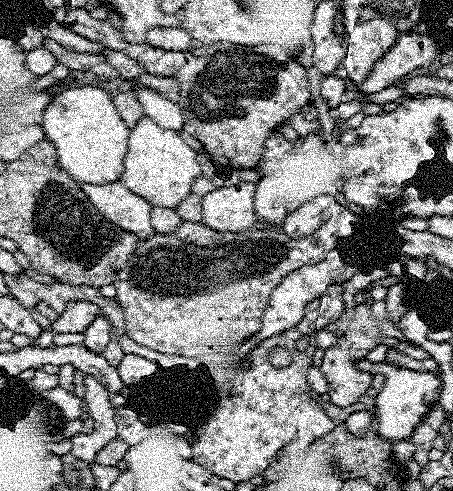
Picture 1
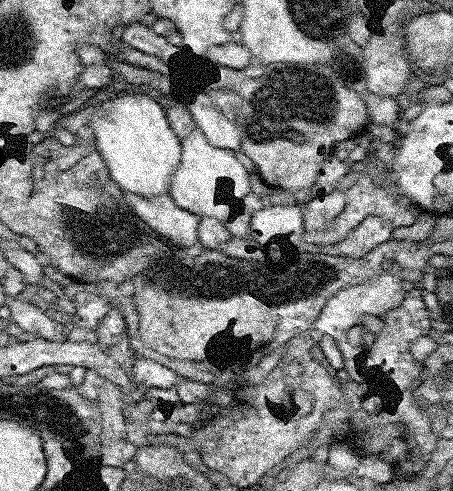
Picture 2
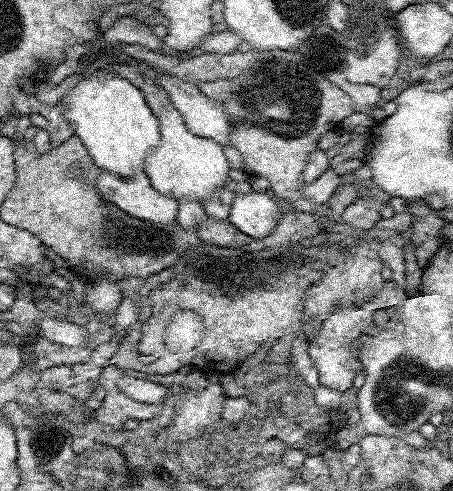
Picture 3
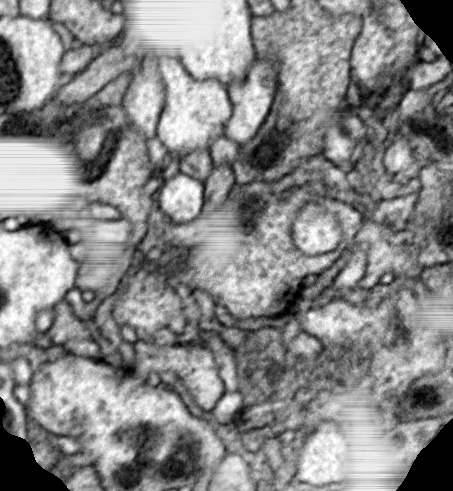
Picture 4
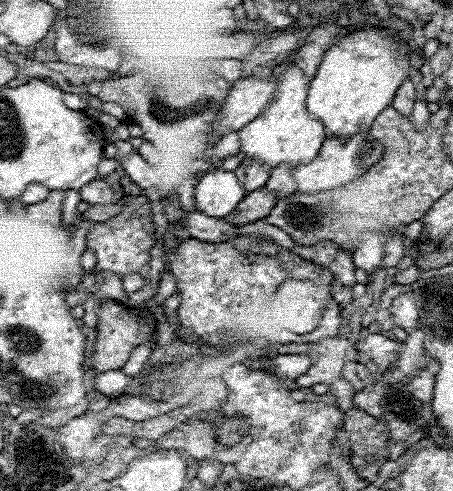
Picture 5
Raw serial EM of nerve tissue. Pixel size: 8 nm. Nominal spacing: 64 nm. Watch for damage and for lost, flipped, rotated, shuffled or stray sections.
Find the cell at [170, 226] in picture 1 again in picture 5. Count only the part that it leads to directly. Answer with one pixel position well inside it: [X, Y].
[282, 180]

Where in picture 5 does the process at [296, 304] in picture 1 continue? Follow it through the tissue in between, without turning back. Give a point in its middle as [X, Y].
[123, 244]

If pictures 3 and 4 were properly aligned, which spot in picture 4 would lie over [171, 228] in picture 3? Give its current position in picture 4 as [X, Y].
[249, 151]

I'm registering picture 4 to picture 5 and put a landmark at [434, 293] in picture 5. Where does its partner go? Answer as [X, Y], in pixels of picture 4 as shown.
[410, 130]

